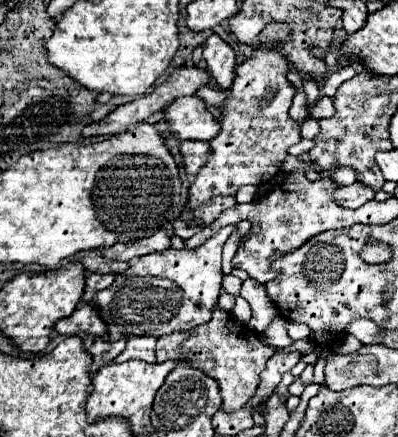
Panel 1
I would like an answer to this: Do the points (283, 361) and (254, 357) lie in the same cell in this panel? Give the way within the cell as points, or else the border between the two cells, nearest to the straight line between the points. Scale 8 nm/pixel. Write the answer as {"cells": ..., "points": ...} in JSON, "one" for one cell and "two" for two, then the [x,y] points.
{"cells":"two","points":[[247,405],[254,397],[254,394],[256,394],[266,362],[275,352]]}

